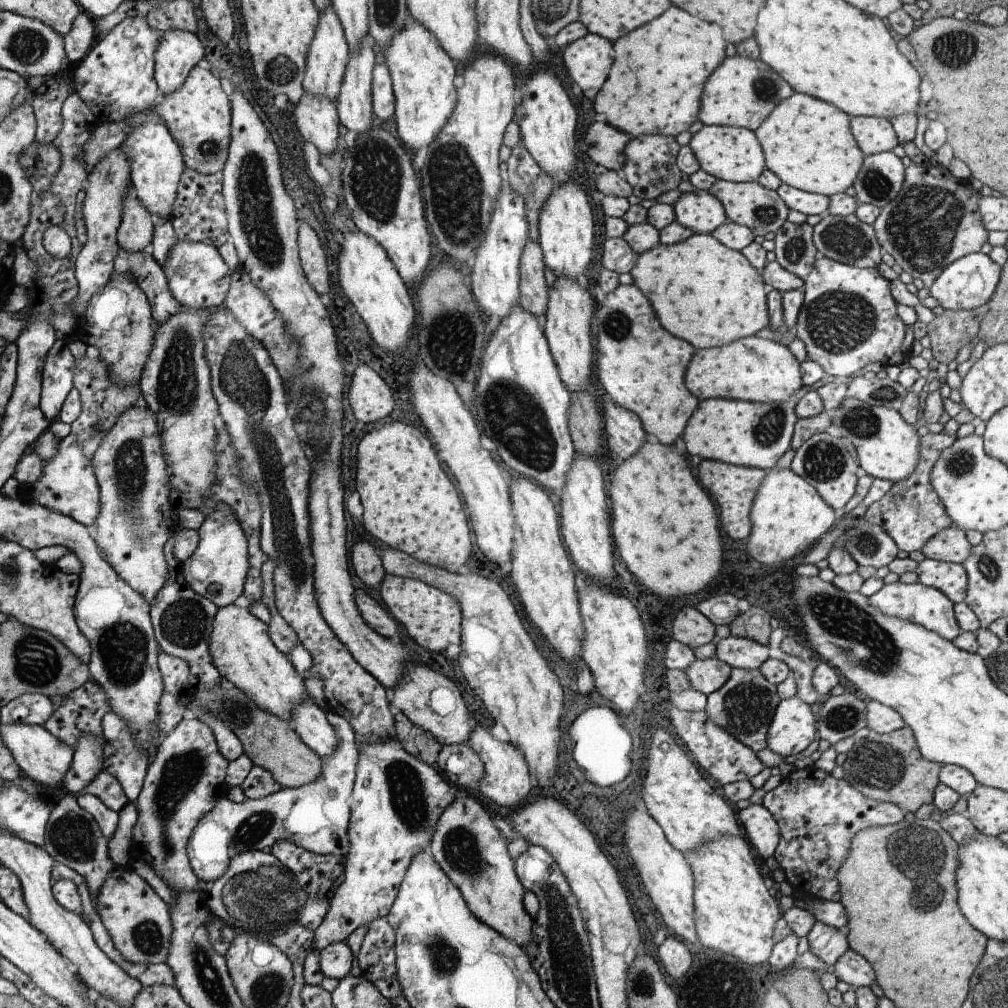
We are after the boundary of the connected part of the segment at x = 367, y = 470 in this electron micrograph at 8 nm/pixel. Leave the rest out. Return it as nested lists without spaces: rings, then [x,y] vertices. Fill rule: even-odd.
[[[382,422],[372,428],[372,432],[368,432],[358,444],[356,490],[364,507],[364,528],[376,540],[396,550],[414,554],[414,558],[432,566],[448,568],[450,572],[456,572],[458,566],[468,560],[472,540],[462,500],[454,484],[446,476],[442,464],[438,462],[438,455],[434,452],[430,440],[419,428],[408,426],[404,422]]]

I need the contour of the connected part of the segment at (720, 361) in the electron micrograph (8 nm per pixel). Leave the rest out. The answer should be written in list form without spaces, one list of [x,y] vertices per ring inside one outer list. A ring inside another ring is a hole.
[[[750,335],[727,345],[695,349],[685,372],[685,385],[699,401],[716,397],[757,403],[789,401],[803,386],[800,365],[789,347]]]

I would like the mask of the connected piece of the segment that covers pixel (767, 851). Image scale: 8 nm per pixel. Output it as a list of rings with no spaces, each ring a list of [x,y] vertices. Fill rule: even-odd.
[[[751,804],[745,809],[737,810],[743,835],[752,844],[762,858],[773,856],[779,843],[779,828],[770,811],[759,804]]]

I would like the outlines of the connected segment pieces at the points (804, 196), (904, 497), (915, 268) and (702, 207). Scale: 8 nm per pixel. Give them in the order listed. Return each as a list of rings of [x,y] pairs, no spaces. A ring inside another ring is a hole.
[[[782,183],[776,190],[778,196],[786,203],[789,210],[798,210],[806,216],[810,214],[818,214],[828,211],[829,196],[820,193],[809,193],[794,187],[790,187],[786,183]]]
[[[944,432],[928,433],[921,436],[919,438],[921,444],[919,446],[919,461],[912,474],[895,482],[880,500],[866,508],[864,520],[870,524],[881,526],[894,540],[899,550],[909,553],[913,550],[921,550],[933,534],[952,525],[942,501],[932,488],[929,474],[941,450],[951,445],[955,438],[956,436],[951,437]]]
[[[933,159],[928,163],[911,163],[905,168],[904,182],[896,197],[881,208],[873,227],[881,250],[892,256],[902,270],[912,278],[922,280],[928,288],[940,276],[940,273],[951,262],[970,253],[979,253],[980,248],[988,242],[988,231],[983,225],[979,211],[981,190],[974,189],[968,180],[960,180],[952,176],[948,170],[942,170],[933,165]]]
[[[704,189],[682,193],[673,207],[675,220],[695,233],[711,233],[728,220],[724,205]]]

